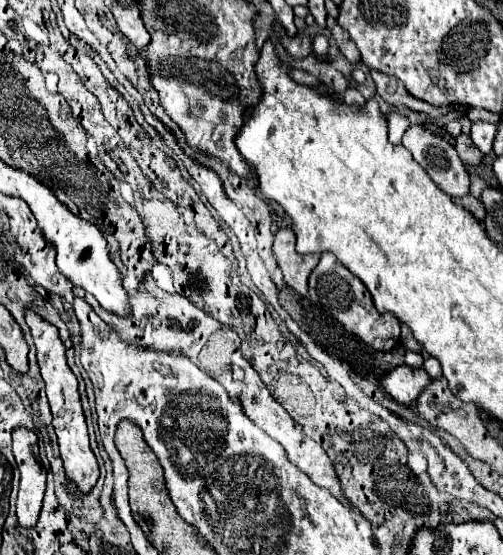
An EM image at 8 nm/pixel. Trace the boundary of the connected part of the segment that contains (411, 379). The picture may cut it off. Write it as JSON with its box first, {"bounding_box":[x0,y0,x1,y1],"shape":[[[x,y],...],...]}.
{"bounding_box":[380,364,430,406],"shape":[[[406,364],[396,366],[386,376],[380,378],[382,388],[402,406],[410,406],[422,388],[430,384],[430,376],[422,368],[410,368]]]}

